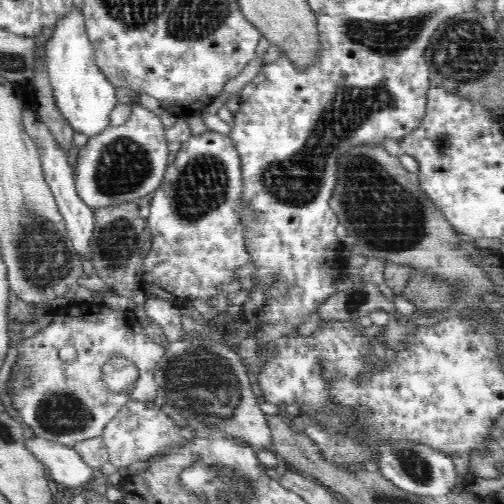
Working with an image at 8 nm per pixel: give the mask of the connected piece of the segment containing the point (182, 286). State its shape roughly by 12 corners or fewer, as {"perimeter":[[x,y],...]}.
{"perimeter":[[192,135],[151,196],[140,283],[211,304],[248,264],[240,155]]}

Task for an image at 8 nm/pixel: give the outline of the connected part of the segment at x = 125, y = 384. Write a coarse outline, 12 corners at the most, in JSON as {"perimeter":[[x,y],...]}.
{"perimeter":[[112,355],[101,380],[116,394],[134,400],[138,368],[122,355]]}

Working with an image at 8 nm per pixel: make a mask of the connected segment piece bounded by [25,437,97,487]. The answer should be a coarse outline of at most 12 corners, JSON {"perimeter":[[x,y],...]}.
{"perimeter":[[35,437],[26,448],[51,480],[84,487],[97,474],[73,447]]}

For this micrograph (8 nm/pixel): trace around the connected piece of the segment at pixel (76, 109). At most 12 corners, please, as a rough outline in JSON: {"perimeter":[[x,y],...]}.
{"perimeter":[[81,10],[43,43],[58,112],[88,137],[111,128],[116,89]]}

